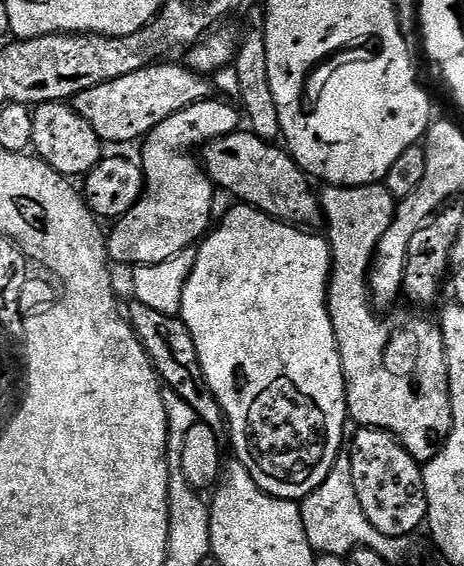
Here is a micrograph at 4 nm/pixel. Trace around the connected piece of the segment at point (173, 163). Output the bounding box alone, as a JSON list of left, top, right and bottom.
[106,101,240,268]

